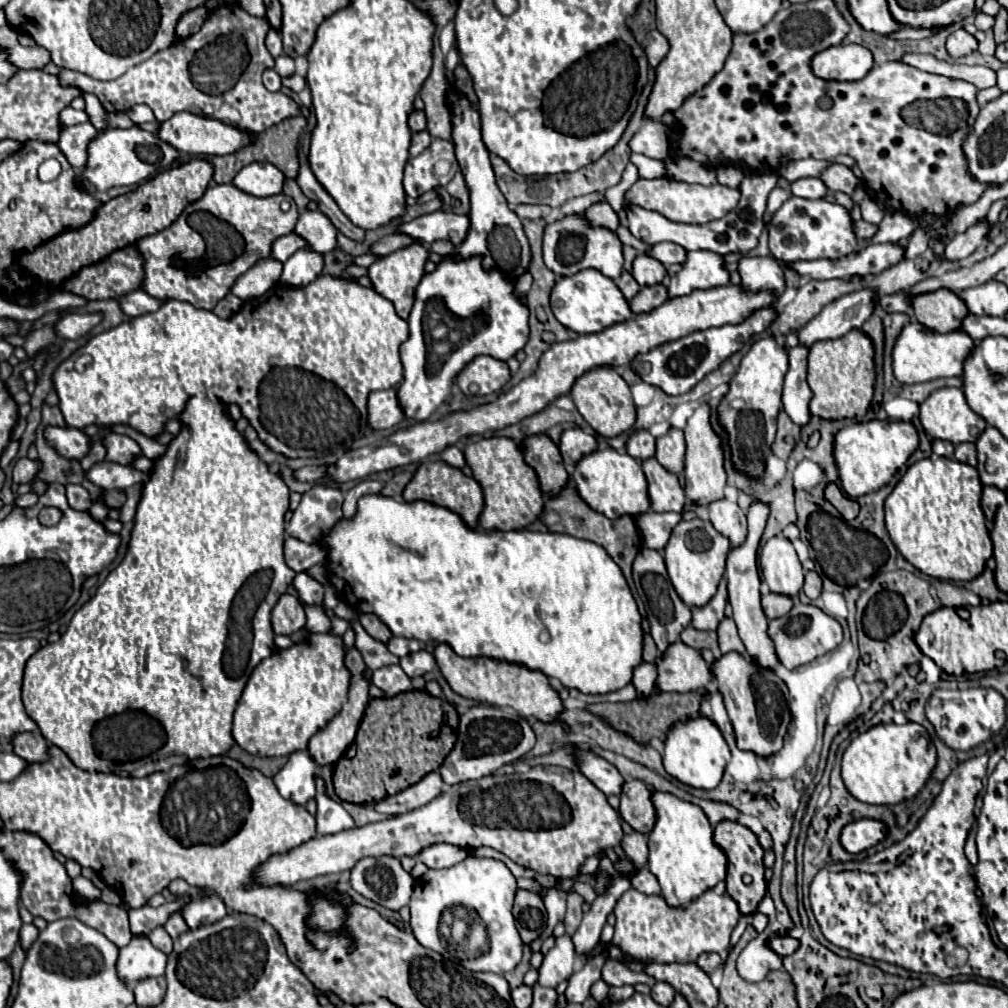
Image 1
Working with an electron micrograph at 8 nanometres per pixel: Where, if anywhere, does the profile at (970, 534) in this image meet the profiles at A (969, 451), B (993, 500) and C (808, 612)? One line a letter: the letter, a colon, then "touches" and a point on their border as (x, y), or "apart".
A: touches (964, 462)
B: touches (982, 508)
C: apart

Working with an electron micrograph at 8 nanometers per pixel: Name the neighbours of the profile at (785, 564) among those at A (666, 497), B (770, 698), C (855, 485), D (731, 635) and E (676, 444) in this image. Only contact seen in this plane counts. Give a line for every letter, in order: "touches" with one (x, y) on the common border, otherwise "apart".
A: apart
B: apart
C: apart
D: apart
E: apart

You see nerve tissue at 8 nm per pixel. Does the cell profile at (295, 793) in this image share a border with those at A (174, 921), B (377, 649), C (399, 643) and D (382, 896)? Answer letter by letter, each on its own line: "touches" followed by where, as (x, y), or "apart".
A: apart
B: apart
C: apart
D: apart

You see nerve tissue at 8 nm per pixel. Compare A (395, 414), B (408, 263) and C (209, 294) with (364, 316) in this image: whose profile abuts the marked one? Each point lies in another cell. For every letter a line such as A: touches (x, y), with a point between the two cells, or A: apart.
A: touches (367, 404)
B: touches (388, 300)
C: touches (190, 303)

